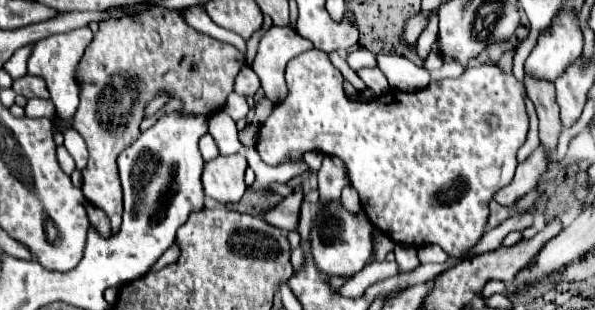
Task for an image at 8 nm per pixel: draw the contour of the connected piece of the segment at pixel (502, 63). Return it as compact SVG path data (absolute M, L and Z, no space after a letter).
M517 47L511 49L511 51L505 51L505 53L499 57L499 61L497 61L497 67L503 69L505 73L511 73L511 71L513 71L513 57L515 57L515 51L517 51Z

